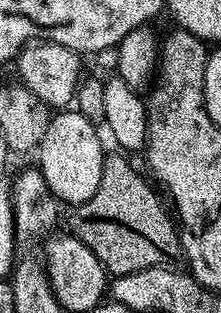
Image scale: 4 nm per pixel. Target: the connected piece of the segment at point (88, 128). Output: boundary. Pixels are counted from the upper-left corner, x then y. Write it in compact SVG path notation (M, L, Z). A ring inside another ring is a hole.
M64 109L53 114L38 148L38 166L46 185L56 194L61 204L79 205L94 197L102 177L106 148L100 144L97 124L91 123L81 111Z

